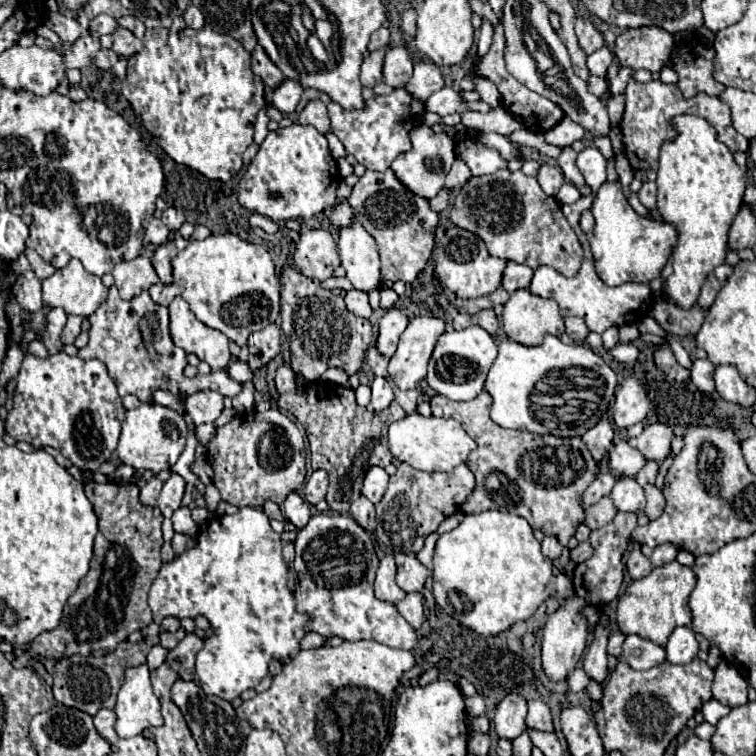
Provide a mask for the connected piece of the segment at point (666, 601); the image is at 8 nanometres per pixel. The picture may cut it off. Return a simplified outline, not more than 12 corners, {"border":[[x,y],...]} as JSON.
{"border":[[676,560],[628,584],[622,634],[658,646],[690,626],[692,568]]}

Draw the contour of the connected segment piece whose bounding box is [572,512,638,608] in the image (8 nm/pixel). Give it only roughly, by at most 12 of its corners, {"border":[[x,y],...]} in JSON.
{"border":[[618,512],[592,530],[592,558],[574,568],[574,592],[606,606],[622,586],[622,554],[638,516]]}

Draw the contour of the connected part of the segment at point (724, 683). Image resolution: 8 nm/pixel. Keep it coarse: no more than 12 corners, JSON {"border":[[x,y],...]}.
{"border":[[728,660],[714,674],[712,696],[726,706],[748,702],[748,682]]}

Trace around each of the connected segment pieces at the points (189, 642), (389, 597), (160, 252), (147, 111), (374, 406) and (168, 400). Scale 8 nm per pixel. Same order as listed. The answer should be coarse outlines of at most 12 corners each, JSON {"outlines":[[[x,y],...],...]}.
{"outlines":[[[186,634],[166,662],[182,680],[194,680],[194,656],[204,642]],[[384,556],[374,582],[378,600],[398,604],[406,592],[396,584],[396,564]],[[178,240],[154,250],[152,266],[162,284],[172,282],[170,262],[178,254]],[[210,28],[146,30],[122,94],[178,164],[242,170],[264,82]],[[374,378],[368,410],[378,414],[394,400],[386,378]],[[154,390],[158,404],[180,412],[180,402],[168,390]]]}

